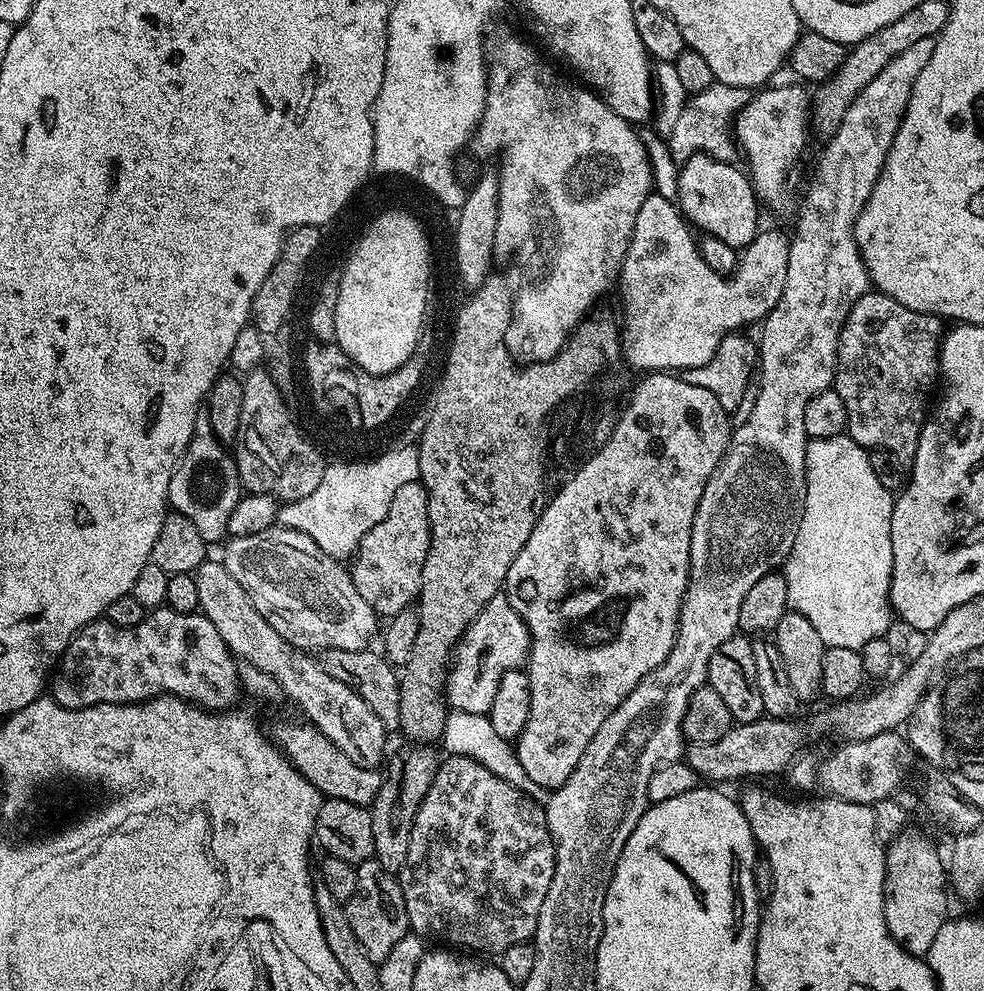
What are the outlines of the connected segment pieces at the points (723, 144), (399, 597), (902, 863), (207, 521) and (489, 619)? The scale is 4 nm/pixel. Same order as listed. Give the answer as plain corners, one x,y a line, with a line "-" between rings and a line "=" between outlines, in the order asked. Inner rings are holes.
713,82
706,90
691,93
687,97
682,114
675,123
673,132
666,136
670,154
678,165
685,164
691,156
704,154
716,156
720,160
731,161
738,148
730,135
730,125
736,113
748,105
750,92
747,88
735,88
=
419,480
410,482
394,494
394,502
390,502
392,516
382,518
384,528
377,528
380,536
370,530
372,536
366,534
367,540
380,540
380,548
372,544
372,564
364,560
364,572
368,572
368,580
364,580
364,594
366,602
376,609
381,617
391,618
407,609
420,595
420,575
422,566
426,562
428,547
432,541
430,518
428,517
428,491
-
376,572
380,572
380,580
376,580
-
380,596
388,596
388,600
380,600
=
905,831
887,845
884,853
884,917
886,918
886,926
888,933
895,938
901,946
904,947
912,956
923,957
930,950
930,942
934,942
934,938
938,935
938,930
942,930
945,920
949,919
950,912
948,912
948,896
950,897
950,888
946,883
946,864
945,861
940,861
940,856
936,853
936,848
930,841
920,838
916,832
=
207,415
197,416
196,435
186,446
184,456
176,465
174,474
170,478
170,486
168,487
169,505
186,518
190,518
190,522
194,522
194,526
198,526
198,534
202,534
204,540
215,542
215,540
220,539
223,541
229,535
228,523
230,522
230,516
233,514
234,508
238,506
241,497
240,470
236,466
233,453
227,447
219,444
219,438
212,433
212,428
208,424
=
498,594
486,602
484,609
474,618
472,625
456,645
454,659
448,669
446,703
449,709
466,714
487,714
494,706
494,694
498,694
498,682
511,668
523,669
528,662
532,639
526,622
510,606
507,595

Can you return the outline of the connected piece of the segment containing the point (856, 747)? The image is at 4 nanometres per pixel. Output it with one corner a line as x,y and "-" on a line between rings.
883,732
874,738
865,740
849,740
839,745
833,756
824,760
820,768
820,784
825,788
829,797
855,804
867,804
875,806
880,800
887,800
893,795
892,792
900,784
900,740
896,732

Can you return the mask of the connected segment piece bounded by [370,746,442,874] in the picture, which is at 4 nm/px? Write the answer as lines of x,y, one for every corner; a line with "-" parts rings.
412,746
412,749
400,760
397,768
386,772
386,779
381,783
378,794
372,799
370,811
374,826
374,859
385,870
399,873
407,860
410,847
411,831
418,817
419,807
434,782
435,774
440,768
441,757
436,757
432,746

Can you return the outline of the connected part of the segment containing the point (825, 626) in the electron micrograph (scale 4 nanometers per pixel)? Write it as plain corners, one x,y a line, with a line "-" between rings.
847,434
825,440
809,439
804,512
782,571
789,605
810,618
810,626
818,630
818,638
829,648
859,650
866,642
884,636
894,621
888,602
893,503
893,493
870,470
868,452

